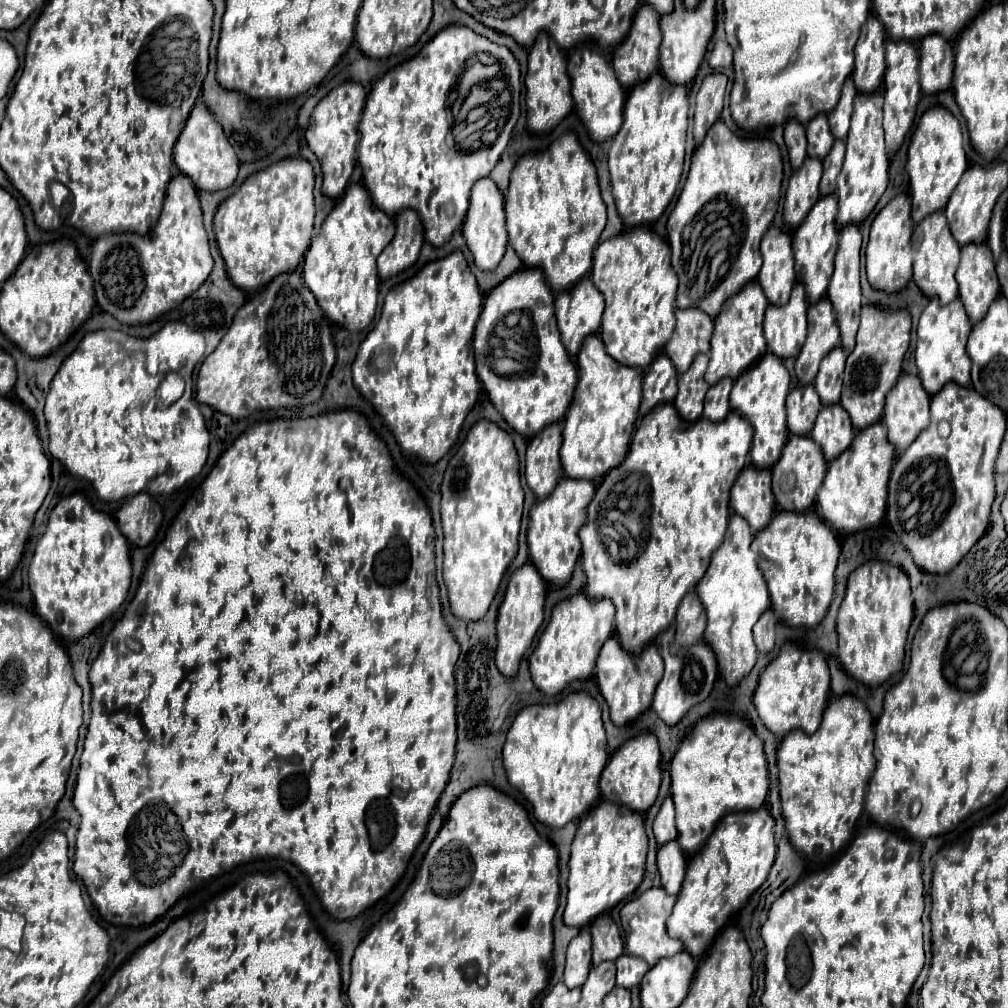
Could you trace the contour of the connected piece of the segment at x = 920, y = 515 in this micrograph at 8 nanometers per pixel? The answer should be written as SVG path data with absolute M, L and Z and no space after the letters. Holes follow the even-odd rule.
M949 381L931 399L931 425L919 433L919 437L907 447L907 451L895 461L889 479L887 519L901 543L911 551L915 563L929 573L949 573L975 545L975 541L989 527L989 513L995 499L995 459L1005 433L1007 413L987 401L973 387L963 387ZM947 421L951 433L941 437L937 425Z

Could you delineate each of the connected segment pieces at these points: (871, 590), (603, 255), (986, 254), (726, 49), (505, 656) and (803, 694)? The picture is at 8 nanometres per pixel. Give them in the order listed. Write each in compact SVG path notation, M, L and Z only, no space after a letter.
M867 561L861 567L857 567L849 575L847 583L847 593L839 609L837 617L837 635L839 635L839 649L837 657L843 665L843 669L857 681L865 685L881 685L885 679L889 679L893 673L901 671L903 667L903 657L905 657L905 641L907 641L907 631L913 619L913 597L911 597L911 585L907 573L891 565L887 561Z
M627 229L597 245L593 253L591 281L605 295L601 339L615 361L631 367L647 367L655 353L663 351L675 327L677 275L671 267L669 245L651 229Z
M987 243L983 245L963 245L961 265L957 269L959 299L971 321L979 321L987 311L987 305L999 295L999 281L995 273L995 263Z
M717 41L713 51L711 51L709 65L715 69L715 67L731 67L731 63L733 63L731 45L727 41Z
M529 561L517 567L509 579L503 603L499 605L497 615L497 669L511 677L517 673L519 661L523 653L529 649L537 629L543 623L543 605L545 605L545 583L543 577L539 577L535 565Z
M785 643L779 655L761 673L753 703L757 707L761 721L777 737L785 737L791 729L815 733L821 723L823 709L827 705L827 693L829 693L829 667L825 653L817 649L805 651L795 643Z

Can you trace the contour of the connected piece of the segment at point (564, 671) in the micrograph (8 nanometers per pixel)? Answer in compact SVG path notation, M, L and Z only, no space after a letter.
M583 591L555 605L551 621L541 633L537 647L529 657L529 671L535 687L545 695L557 695L571 681L593 675L599 649L603 647L605 639L613 633L613 619L615 607L611 605L609 599L591 601L585 597Z

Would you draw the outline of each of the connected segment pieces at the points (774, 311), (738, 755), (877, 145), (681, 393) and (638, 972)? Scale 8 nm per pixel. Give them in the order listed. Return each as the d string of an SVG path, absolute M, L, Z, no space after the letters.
M793 287L787 305L769 305L765 311L763 331L767 349L777 357L797 357L807 335L807 295L805 287Z
M727 713L699 719L671 761L671 797L677 813L675 825L681 849L697 853L719 819L743 809L759 809L765 803L767 789L769 773L763 741L753 727L741 717Z
M857 93L853 115L851 115L851 129L847 135L847 153L845 161L837 179L837 201L839 201L839 213L837 213L837 225L839 229L847 223L861 223L877 205L879 197L883 195L887 183L889 183L889 155L883 141L883 93Z
M699 353L693 359L691 367L679 377L679 391L677 391L673 405L675 405L675 409L679 409L679 415L683 419L695 421L701 417L703 399L705 399L705 393L709 389L707 381L703 379L707 363L709 363L707 353Z
M621 955L615 961L615 965L617 965L617 985L625 987L625 989L639 985L639 981L643 979L643 975L649 969L649 965L643 959L633 957L633 955Z

